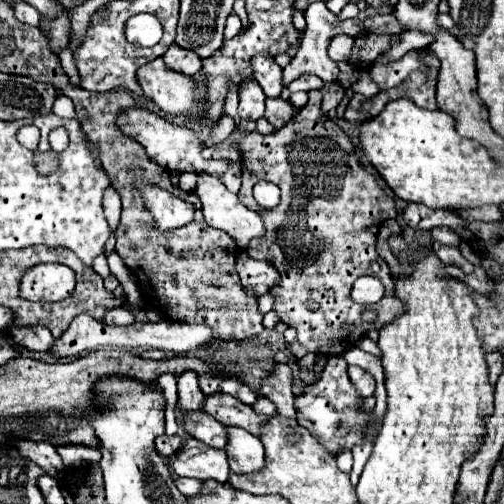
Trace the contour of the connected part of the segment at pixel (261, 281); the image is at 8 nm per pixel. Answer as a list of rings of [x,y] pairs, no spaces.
[[[247,252],[239,254],[237,274],[241,276],[243,288],[255,292],[253,296],[267,294],[269,288],[273,288],[275,280],[279,280],[279,270],[273,268],[273,264],[267,264],[267,260],[255,260],[247,256]]]

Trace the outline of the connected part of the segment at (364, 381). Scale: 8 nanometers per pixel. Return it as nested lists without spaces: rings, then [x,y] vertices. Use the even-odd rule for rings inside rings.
[[[349,366],[349,378],[361,400],[367,400],[369,396],[373,396],[375,380],[369,372],[363,372],[363,368],[359,368],[359,366]]]

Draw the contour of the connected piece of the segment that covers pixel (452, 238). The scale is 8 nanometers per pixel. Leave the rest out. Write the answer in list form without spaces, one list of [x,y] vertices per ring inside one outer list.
[[[445,226],[433,228],[431,234],[433,234],[433,238],[435,238],[439,244],[443,244],[443,246],[455,246],[455,248],[459,248],[461,242],[463,242],[453,230],[449,230],[449,228],[445,228]]]

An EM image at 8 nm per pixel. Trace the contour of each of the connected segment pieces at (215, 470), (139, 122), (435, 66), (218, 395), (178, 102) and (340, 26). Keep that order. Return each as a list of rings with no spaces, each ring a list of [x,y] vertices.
[[[187,438],[181,450],[171,458],[171,470],[177,476],[189,476],[199,480],[217,480],[229,486],[229,462],[225,450],[215,450],[207,444],[199,444],[195,438]]]
[[[131,108],[131,110],[125,110],[123,114],[119,114],[117,118],[117,124],[119,128],[139,140],[139,144],[145,146],[147,150],[147,156],[157,162],[159,166],[163,166],[165,170],[169,172],[195,172],[195,174],[211,174],[211,176],[217,176],[231,192],[239,192],[241,188],[241,166],[233,160],[227,160],[227,158],[203,158],[203,142],[199,140],[199,136],[185,128],[185,126],[175,126],[159,116],[155,116],[153,112],[149,110],[143,110],[143,108]]]
[[[421,50],[423,52],[423,60],[427,62],[427,66],[431,68],[429,76],[423,76],[419,72],[411,74],[403,84],[391,88],[387,92],[387,100],[397,100],[397,98],[411,98],[417,106],[435,110],[437,102],[435,102],[435,84],[437,84],[437,70],[439,70],[439,60],[429,52],[429,50]]]
[[[215,392],[215,394],[207,396],[203,410],[207,414],[215,416],[219,422],[243,428],[243,430],[251,432],[253,436],[261,436],[261,428],[269,420],[269,416],[257,414],[251,406],[247,406],[223,392]]]
[[[161,58],[143,64],[143,68],[139,68],[137,72],[137,80],[143,88],[143,94],[153,100],[165,114],[183,114],[187,118],[203,116],[205,104],[197,96],[195,78],[167,68]]]
[[[311,2],[309,8],[305,10],[305,20],[307,20],[307,26],[303,30],[303,36],[301,36],[301,44],[299,44],[299,50],[295,54],[295,58],[283,68],[283,84],[289,86],[297,76],[301,74],[315,74],[319,76],[325,86],[321,88],[323,92],[323,112],[329,112],[333,108],[337,108],[337,104],[343,100],[345,96],[345,88],[333,84],[339,76],[339,68],[337,68],[337,62],[333,62],[327,54],[327,48],[329,48],[329,42],[337,36],[337,34],[349,34],[349,36],[357,36],[359,34],[359,26],[357,26],[357,18],[353,20],[339,20],[329,8],[325,2]]]

